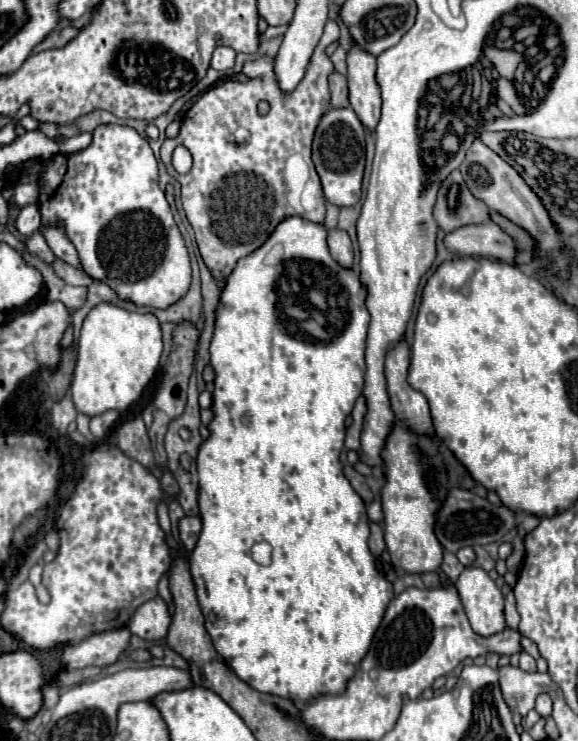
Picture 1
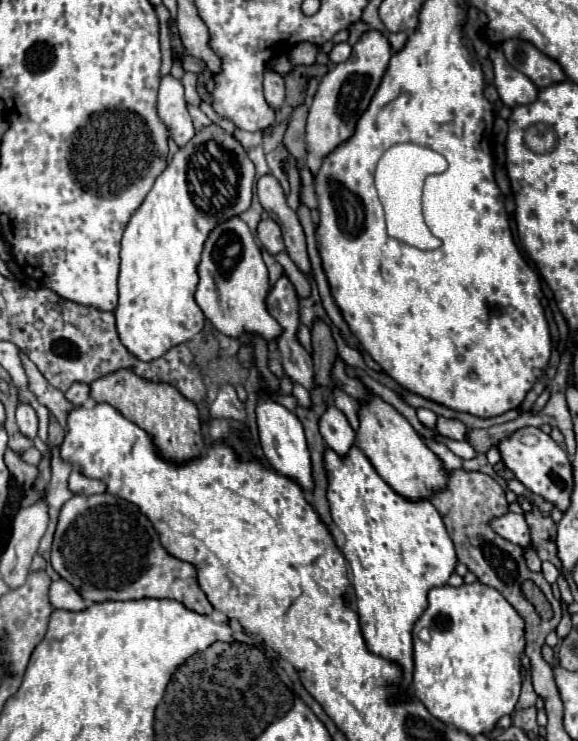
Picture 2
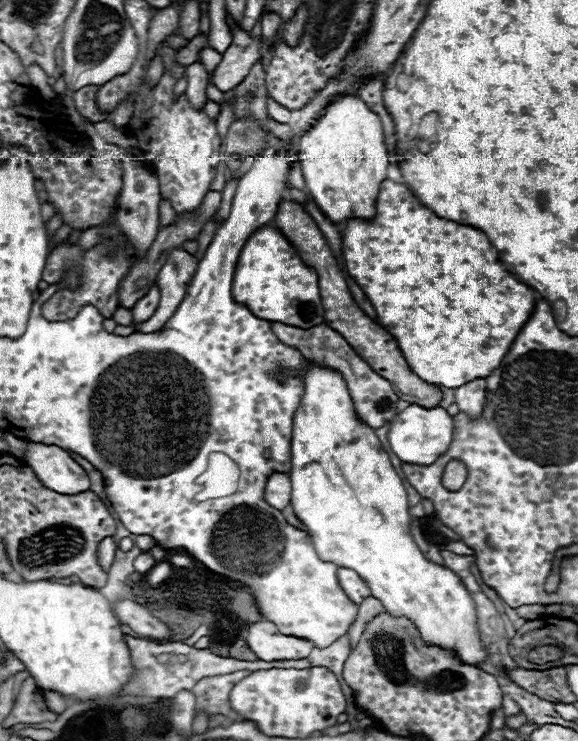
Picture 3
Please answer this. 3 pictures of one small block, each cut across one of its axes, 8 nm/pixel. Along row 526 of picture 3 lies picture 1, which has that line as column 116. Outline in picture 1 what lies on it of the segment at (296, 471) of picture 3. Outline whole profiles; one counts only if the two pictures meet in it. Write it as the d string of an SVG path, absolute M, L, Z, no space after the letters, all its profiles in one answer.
M98 304L84 318L78 338L78 356L70 386L76 412L90 418L108 410L124 412L142 396L144 388L154 378L160 356L162 332L152 314L138 314L112 304Z

